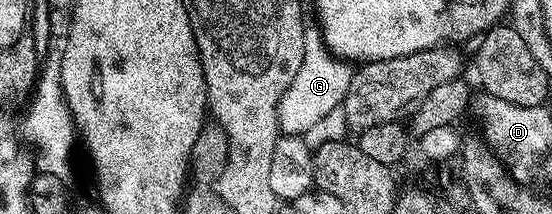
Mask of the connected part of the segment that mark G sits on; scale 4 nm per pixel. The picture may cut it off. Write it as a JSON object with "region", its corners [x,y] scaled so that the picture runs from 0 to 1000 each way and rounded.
{"region":[[[571,117],[551,131],[553,257],[538,360],[511,444],[504,491],[504,565],[514,626],[553,631],[560,603],[574,584],[582,551],[603,509],[620,495],[634,407],[638,327],[627,290],[603,262],[585,192],[583,140]]]}

